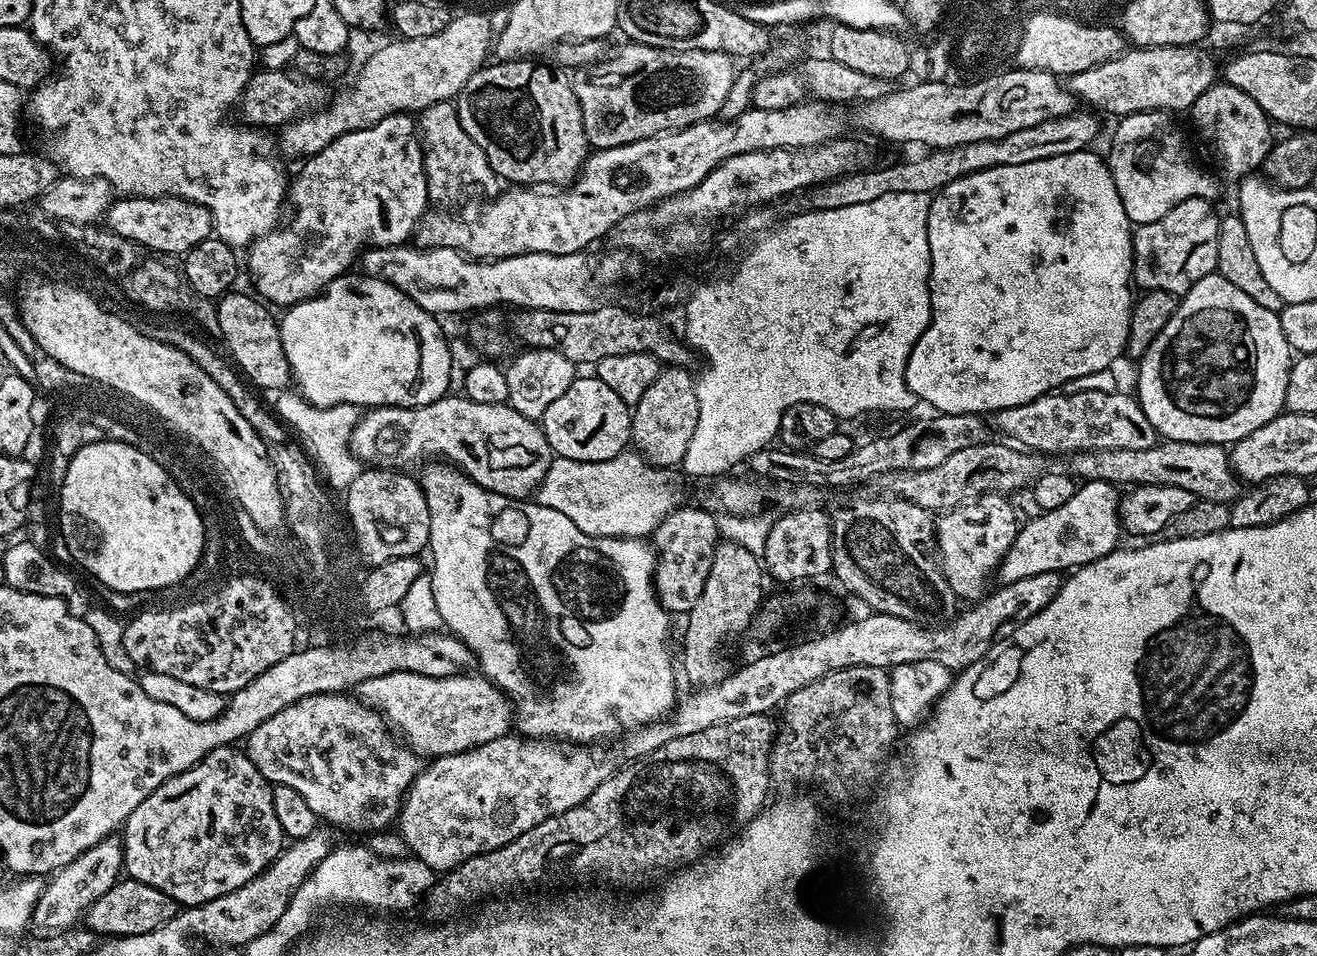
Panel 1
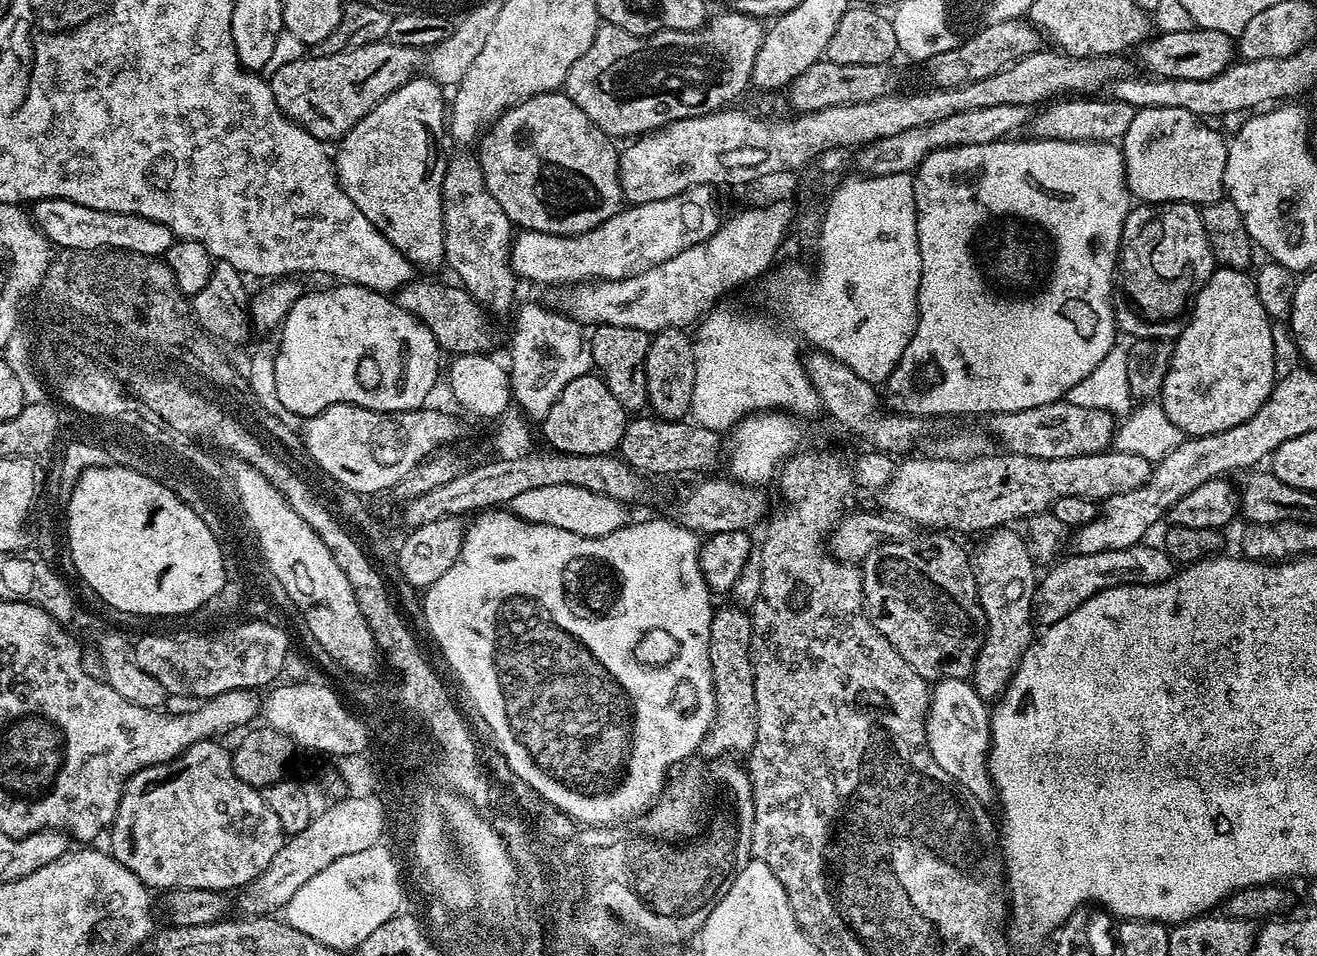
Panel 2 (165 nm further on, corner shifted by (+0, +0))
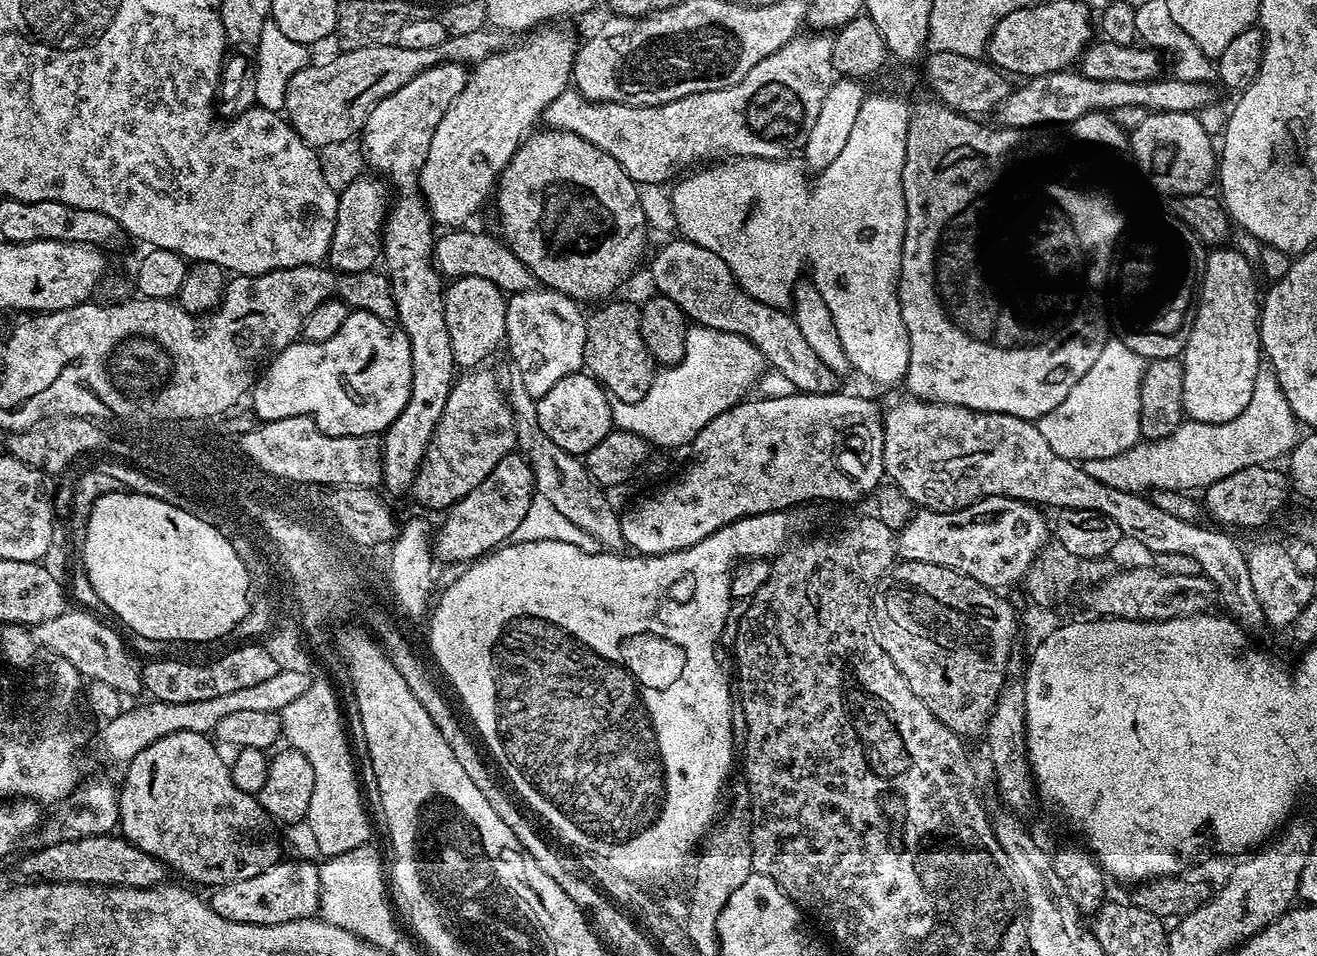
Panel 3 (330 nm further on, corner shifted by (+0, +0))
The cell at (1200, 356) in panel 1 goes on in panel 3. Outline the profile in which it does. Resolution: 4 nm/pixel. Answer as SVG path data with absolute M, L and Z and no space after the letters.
M1216 246L1207 253L1206 263L1202 268L1202 283L1198 288L1196 317L1190 330L1190 338L1182 353L1184 377L1182 378L1182 402L1187 419L1197 420L1203 424L1225 424L1250 402L1254 394L1254 382L1262 366L1262 349L1260 347L1260 308L1256 280L1252 277L1254 264L1247 260L1232 246Z

